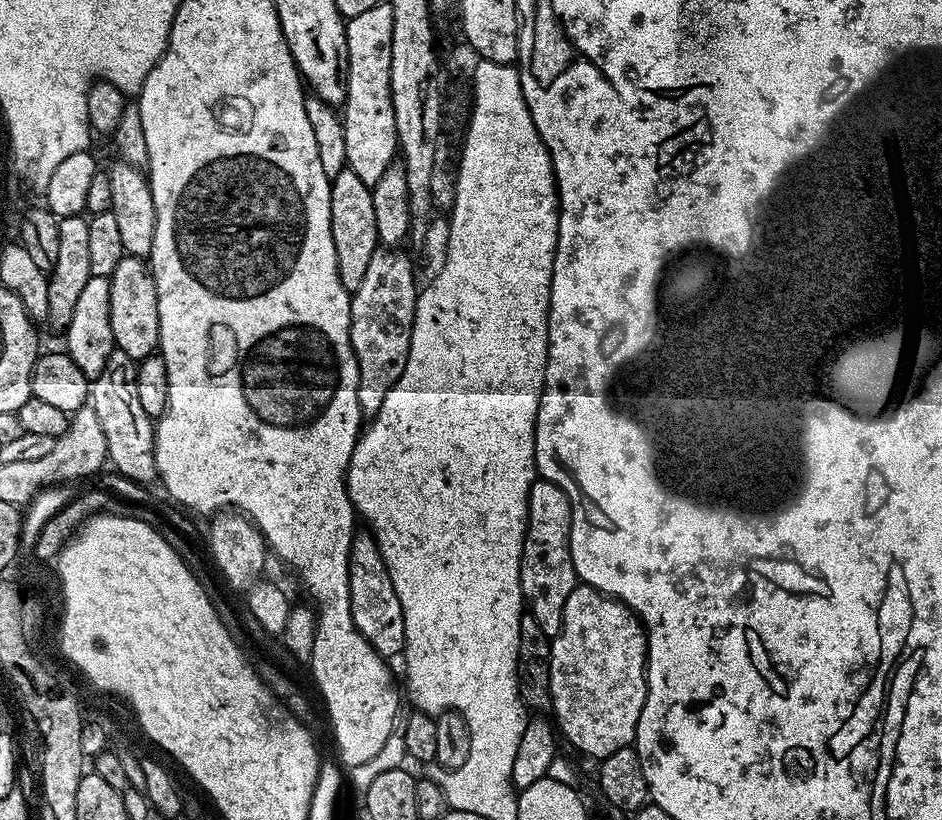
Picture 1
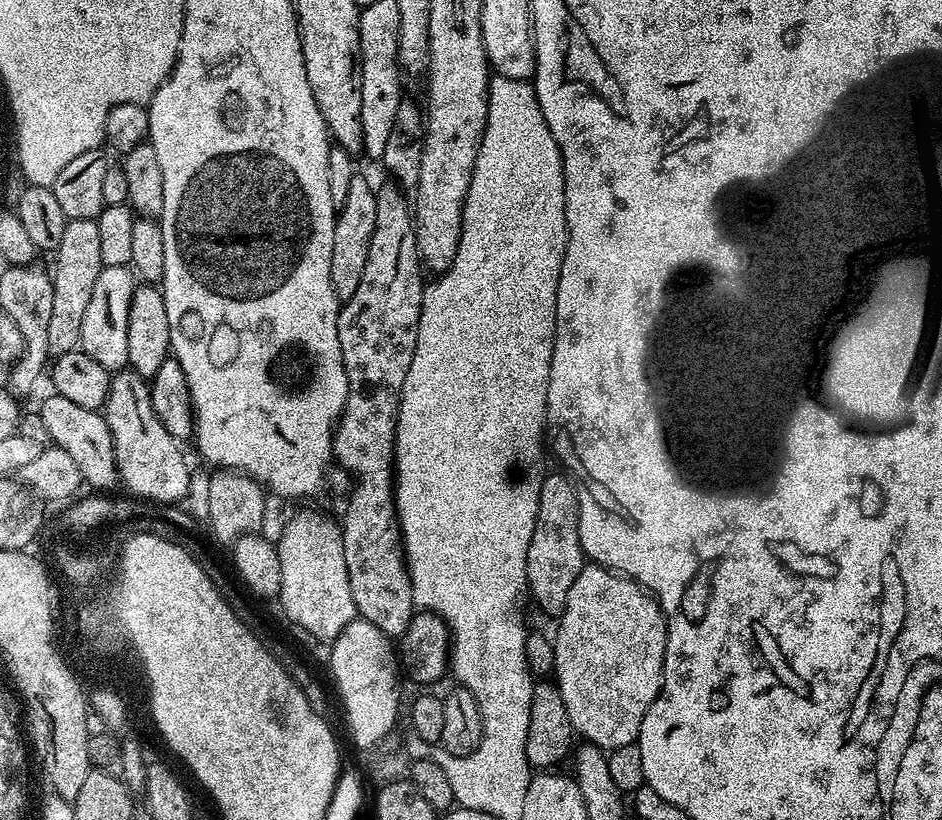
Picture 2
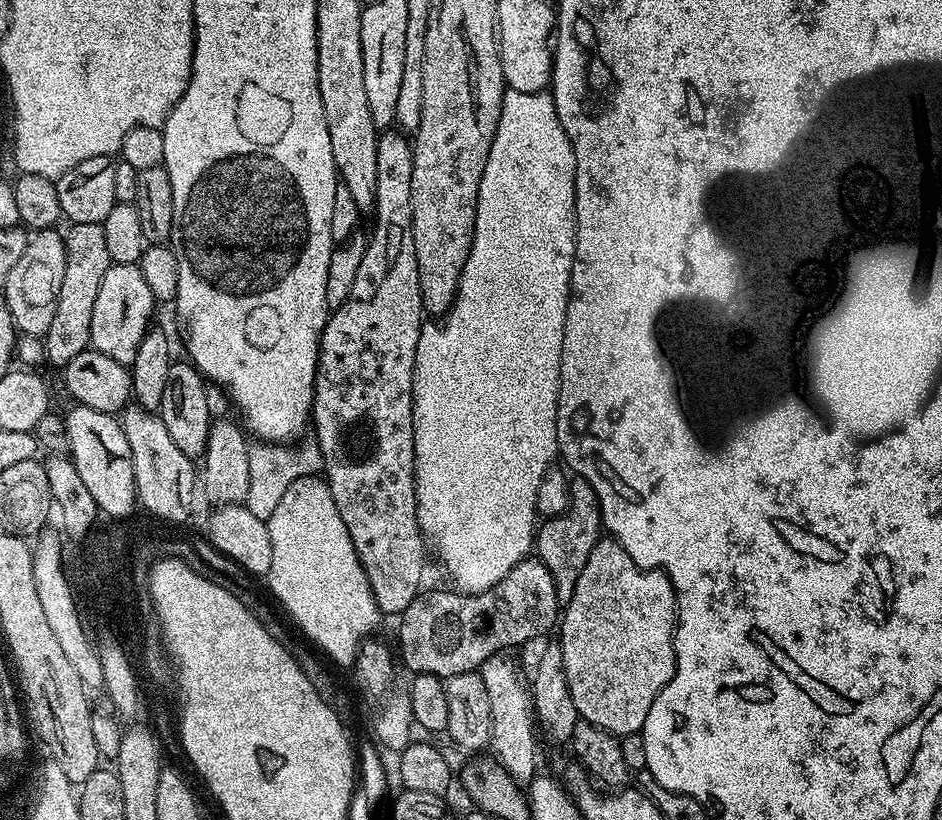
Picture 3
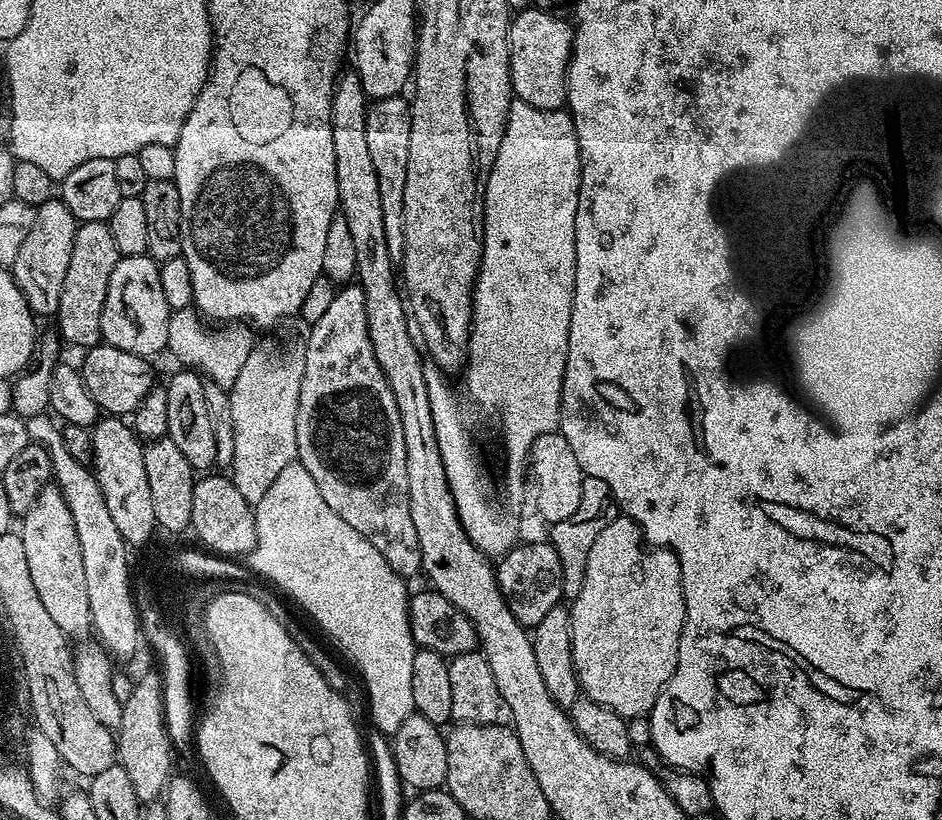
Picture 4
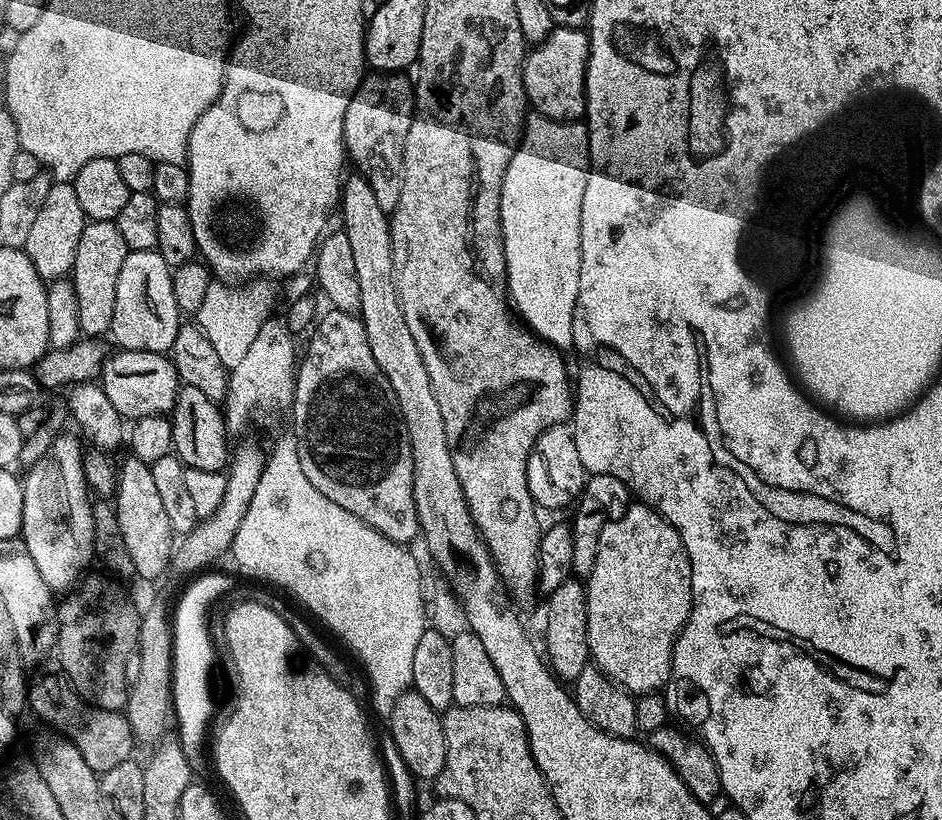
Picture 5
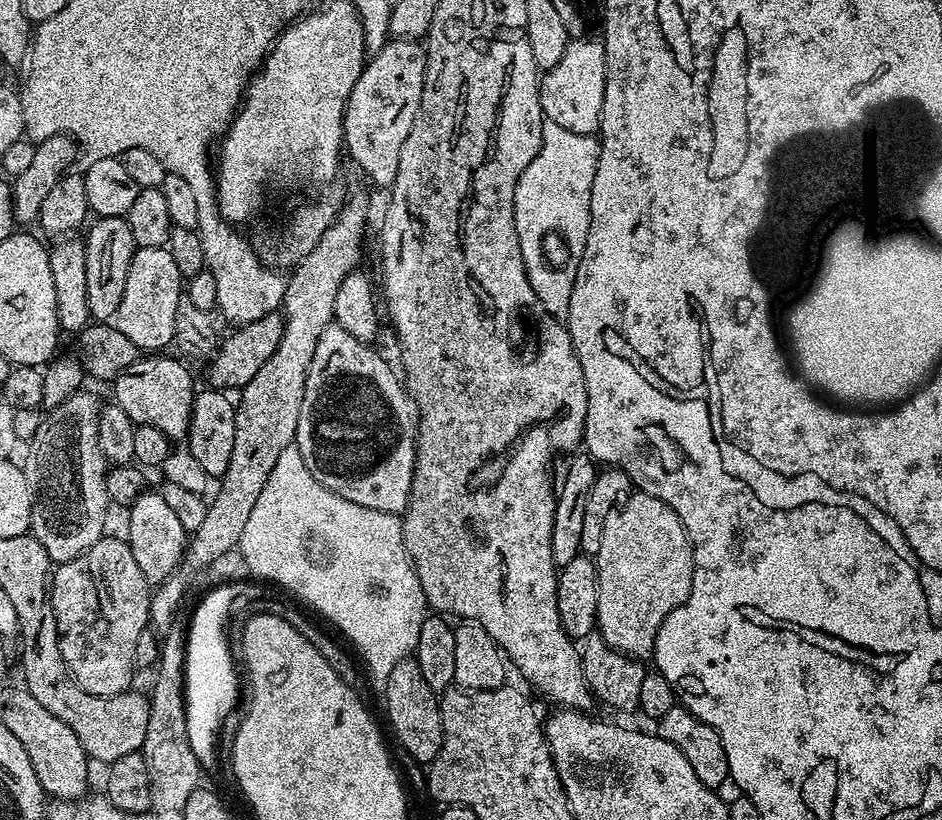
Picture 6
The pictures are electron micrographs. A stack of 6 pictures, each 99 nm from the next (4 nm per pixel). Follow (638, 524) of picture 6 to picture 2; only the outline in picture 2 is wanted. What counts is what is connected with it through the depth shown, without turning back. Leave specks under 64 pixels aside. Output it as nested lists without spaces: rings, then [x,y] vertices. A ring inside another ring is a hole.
[[[588,562],[574,578],[574,586],[566,594],[566,610],[557,624],[560,625],[554,635],[554,683],[562,694],[562,702],[566,702],[573,733],[581,741],[605,750],[637,743],[644,715],[664,685],[668,623],[656,597],[629,576]]]

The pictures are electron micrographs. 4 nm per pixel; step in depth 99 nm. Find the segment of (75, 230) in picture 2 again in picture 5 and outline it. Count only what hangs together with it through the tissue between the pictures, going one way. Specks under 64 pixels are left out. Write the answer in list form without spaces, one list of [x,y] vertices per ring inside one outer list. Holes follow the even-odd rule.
[[[88,220],[85,223],[82,238],[78,238],[78,250],[74,250],[74,266],[70,273],[78,308],[78,326],[85,337],[100,338],[111,329],[118,274],[129,251],[115,220]]]

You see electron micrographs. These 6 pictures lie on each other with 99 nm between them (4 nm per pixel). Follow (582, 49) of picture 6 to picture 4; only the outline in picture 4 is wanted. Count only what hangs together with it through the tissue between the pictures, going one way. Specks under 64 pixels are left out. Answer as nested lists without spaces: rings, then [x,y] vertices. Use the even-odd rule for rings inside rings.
[[[535,6],[517,11],[508,26],[508,57],[513,97],[538,110],[559,112],[568,102],[568,61],[572,59],[574,28],[552,14]]]

